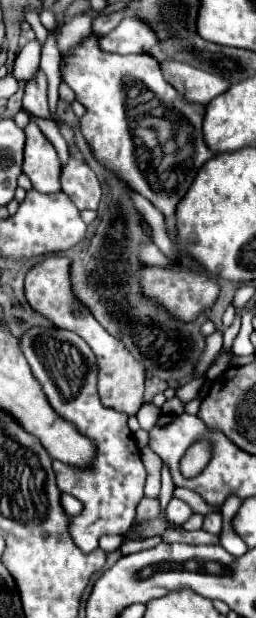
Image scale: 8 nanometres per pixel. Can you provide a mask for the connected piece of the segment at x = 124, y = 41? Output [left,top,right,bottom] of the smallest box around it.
[99,18,155,54]

